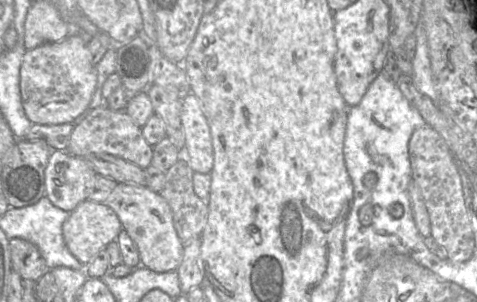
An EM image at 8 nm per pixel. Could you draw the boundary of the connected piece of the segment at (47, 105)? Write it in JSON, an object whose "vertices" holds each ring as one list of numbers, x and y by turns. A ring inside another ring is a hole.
{"vertices":[[69,34,55,43,46,43,25,52,20,67,20,94,24,112,33,124,57,125,72,123,91,102,96,90,97,70,91,62,87,44,79,35]]}

